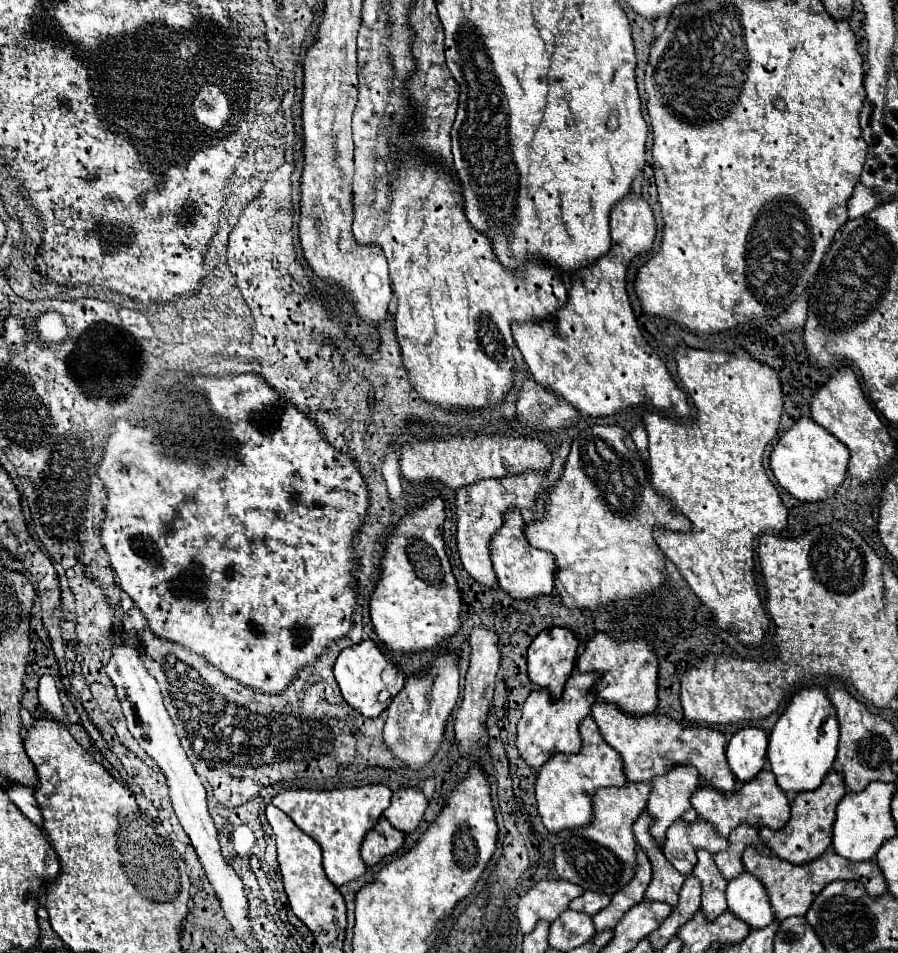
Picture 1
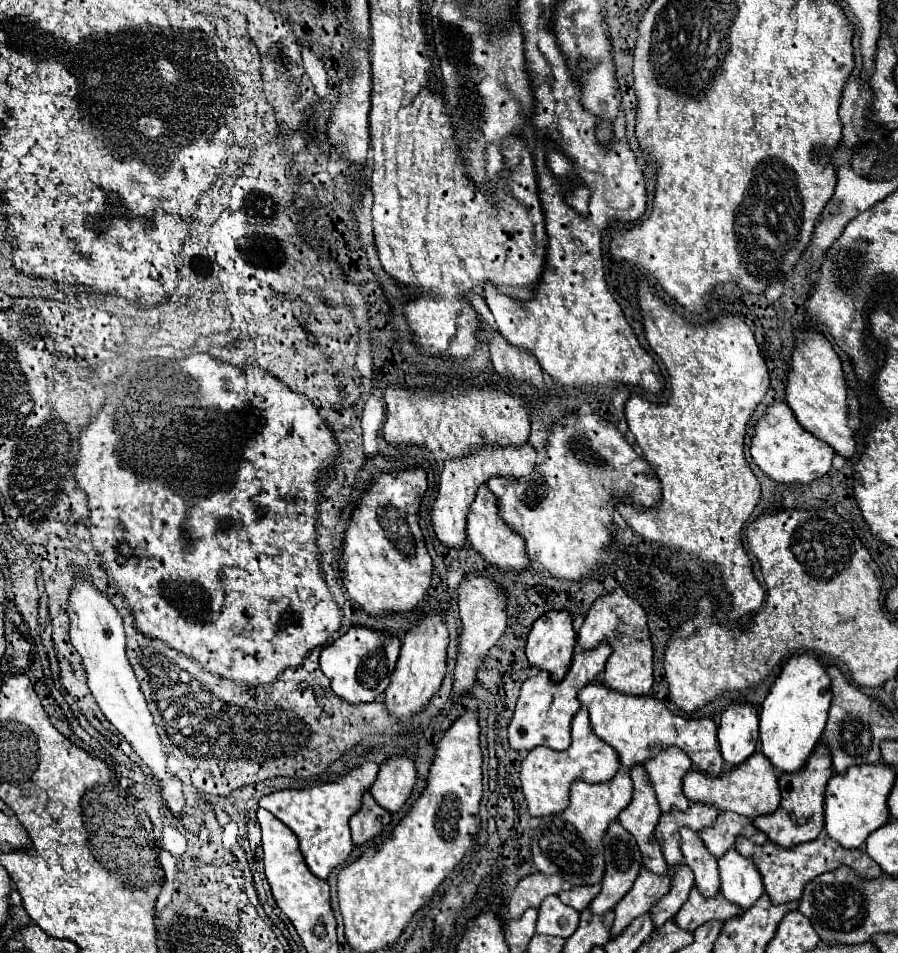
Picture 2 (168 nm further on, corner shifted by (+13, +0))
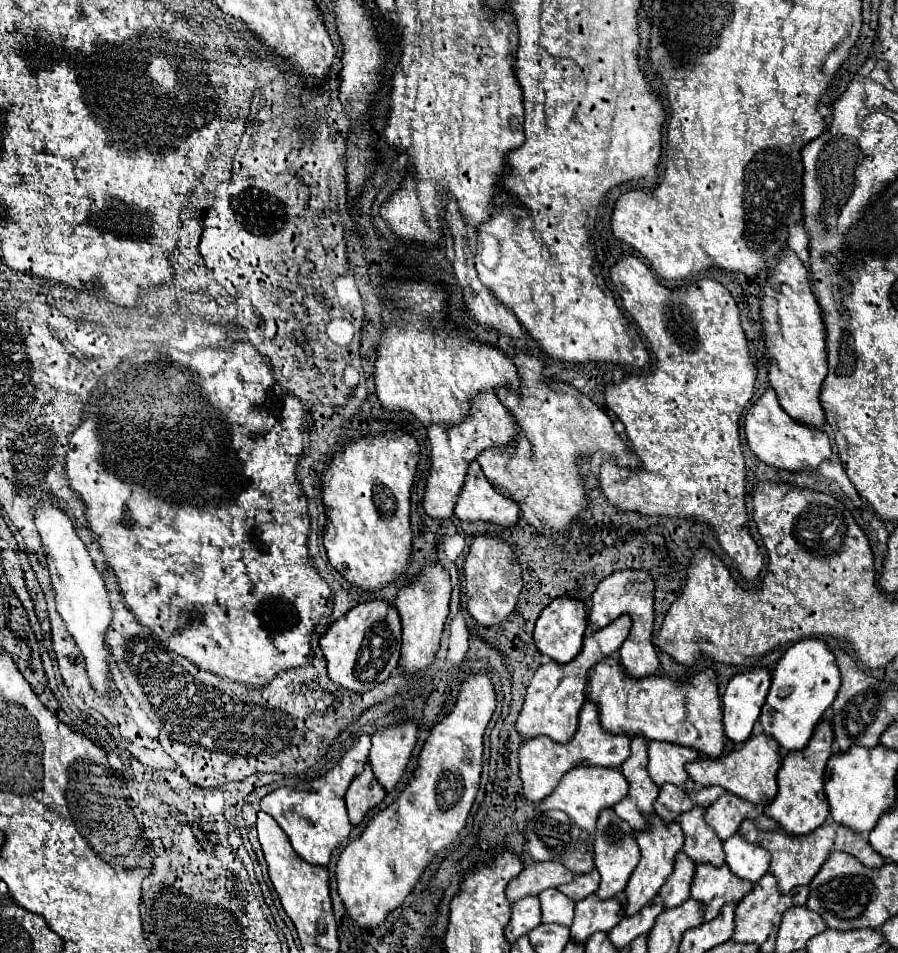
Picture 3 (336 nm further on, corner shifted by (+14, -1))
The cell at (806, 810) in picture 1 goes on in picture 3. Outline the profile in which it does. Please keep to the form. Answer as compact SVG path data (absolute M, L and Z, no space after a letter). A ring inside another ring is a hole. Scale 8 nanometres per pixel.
M820 719L808 747L804 751L790 751L782 759L782 767L778 771L778 795L764 807L764 813L778 823L782 829L792 835L806 835L826 823L830 815L830 805L824 795L824 767L832 755L834 731L828 719Z

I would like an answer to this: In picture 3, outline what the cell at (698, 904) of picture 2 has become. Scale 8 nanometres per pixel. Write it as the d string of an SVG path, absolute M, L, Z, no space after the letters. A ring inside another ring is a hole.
M696 865L696 877L692 881L692 897L704 903L704 921L714 919L722 905L738 903L746 893L750 893L752 883L732 875L728 865Z

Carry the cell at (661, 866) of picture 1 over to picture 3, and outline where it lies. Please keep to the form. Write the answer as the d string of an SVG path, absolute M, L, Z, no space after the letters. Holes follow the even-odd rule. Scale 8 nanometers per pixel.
M636 735L630 743L630 749L632 749L632 755L620 767L620 773L630 783L630 791L620 803L614 805L614 811L618 817L628 821L634 831L640 831L640 829L646 829L644 813L654 811L652 803L658 797L658 785L650 779L646 769L648 741Z

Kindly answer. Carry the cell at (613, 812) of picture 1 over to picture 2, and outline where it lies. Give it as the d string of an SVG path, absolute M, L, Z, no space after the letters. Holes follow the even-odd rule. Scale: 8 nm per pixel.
M619 772L609 784L587 784L575 782L571 790L569 808L561 814L543 818L535 828L531 842L533 862L543 874L557 874L565 878L571 886L591 886L601 884L605 876L605 856L603 856L603 836L613 820L627 808L633 796L631 776Z

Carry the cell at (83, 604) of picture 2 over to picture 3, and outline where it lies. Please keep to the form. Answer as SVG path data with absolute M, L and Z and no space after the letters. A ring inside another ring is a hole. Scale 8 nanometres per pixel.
M40 499L36 503L36 513L34 513L34 525L42 537L42 549L48 561L48 571L50 571L50 581L56 593L56 611L62 615L70 635L78 643L84 659L86 659L86 669L88 677L92 681L92 687L98 695L108 693L108 679L110 679L110 659L106 657L106 629L112 619L112 609L108 603L108 591L104 587L104 579L96 571L88 549L80 541L80 537L74 531L72 521L68 515L54 505L48 499Z

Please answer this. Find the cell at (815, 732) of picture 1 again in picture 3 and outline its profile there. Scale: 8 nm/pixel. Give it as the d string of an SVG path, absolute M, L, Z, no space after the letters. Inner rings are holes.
M802 639L786 649L782 659L778 661L772 685L762 707L762 727L766 735L772 735L784 751L804 749L810 741L814 727L832 705L836 693L840 689L840 669L836 667L834 651L822 639ZM782 687L790 687L792 693L788 697L780 697L778 691Z

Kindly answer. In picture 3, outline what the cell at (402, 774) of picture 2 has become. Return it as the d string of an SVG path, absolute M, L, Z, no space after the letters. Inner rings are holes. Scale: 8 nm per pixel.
M406 719L398 725L388 725L374 731L370 747L370 765L376 779L390 791L402 777L406 763L416 745L416 719Z

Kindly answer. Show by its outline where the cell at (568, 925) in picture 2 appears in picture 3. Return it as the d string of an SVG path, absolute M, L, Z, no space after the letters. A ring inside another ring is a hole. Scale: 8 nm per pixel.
M546 889L540 895L542 903L542 921L544 923L560 923L560 925L572 925L574 919L574 901L568 899L558 889Z

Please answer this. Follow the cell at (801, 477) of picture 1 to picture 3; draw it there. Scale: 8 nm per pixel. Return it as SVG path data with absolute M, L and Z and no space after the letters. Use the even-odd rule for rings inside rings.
M766 389L760 399L746 413L746 439L748 447L768 465L788 469L788 471L806 471L816 469L832 453L828 433L794 421L778 403L774 389Z

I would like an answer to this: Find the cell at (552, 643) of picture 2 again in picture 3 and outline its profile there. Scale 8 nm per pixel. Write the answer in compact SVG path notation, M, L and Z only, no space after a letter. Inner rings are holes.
M558 597L540 613L534 629L534 643L542 655L552 657L556 663L568 663L582 649L586 625L588 625L588 615L584 603L572 597Z

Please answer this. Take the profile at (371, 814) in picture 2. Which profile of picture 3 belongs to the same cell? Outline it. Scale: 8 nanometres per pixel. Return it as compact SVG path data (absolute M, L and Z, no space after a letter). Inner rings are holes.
M370 763L364 765L364 771L356 775L346 791L346 807L352 825L358 825L368 809L376 807L384 799L384 787L376 781Z

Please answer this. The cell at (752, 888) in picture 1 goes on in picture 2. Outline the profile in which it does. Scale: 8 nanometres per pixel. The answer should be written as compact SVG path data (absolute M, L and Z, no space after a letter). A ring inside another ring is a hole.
M729 850L725 858L719 858L719 892L737 908L751 908L763 894L763 882L753 862L741 858L735 850Z

